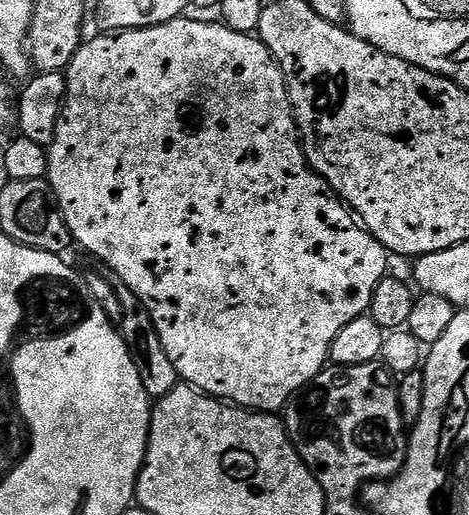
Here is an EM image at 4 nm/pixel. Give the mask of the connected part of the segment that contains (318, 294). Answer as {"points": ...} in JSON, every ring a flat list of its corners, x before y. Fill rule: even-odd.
{"points":[[181,17,181,18,176,18,176,19,174,19,174,20,170,20,170,21,168,21,168,22,167,22,167,23,166,23,166,24,158,24,158,25,156,25,156,26,155,26,155,27,148,27,148,28,140,28,140,29,138,29,138,30,132,30,132,31,119,31,119,32,117,32,117,33,102,33,102,34,100,34,100,35,99,35,99,36,98,36,98,38,97,38,97,39,94,39,94,40,88,40,88,41,85,41,85,42,83,42,83,44,82,44,82,46,81,46,81,47,79,47,79,49,78,49,78,51,77,51,77,53,75,53,75,55,74,55,74,56,73,56,73,57,72,57,72,61,71,61,71,62,70,62,70,66,69,66,69,67,67,67,67,68,66,68,66,70,65,70,65,72,64,72,64,74,65,74,65,76,66,76,66,102,65,102,65,103,63,103,63,104,62,104,62,116,61,116,61,117,60,117,60,118,59,118,59,119,58,119,58,124,57,124,57,125,56,125,56,133,55,133,55,134,54,134,54,139,53,139,53,140,52,140,52,142,50,142,50,146,49,146,49,148,48,148,48,154,49,154,49,174,48,174,48,182,49,182,49,185,50,185,50,188,52,188,52,189,53,189,53,191,54,191,54,192,55,192,55,193,56,193,56,201,57,201,57,202,58,202,58,207,59,207,59,209,61,209,61,210,62,210,62,216,63,216,63,217,64,217,64,221,65,221,65,222,66,222,66,224,67,224,67,225,68,225,68,229,69,229,69,230,70,230,70,237,71,237,71,240,73,240,73,242,74,242,74,243,75,243,75,244,77,244,77,246,78,246,78,243,79,243,79,245,80,245,80,246,82,246,82,247,83,247,83,249,84,249,84,250,86,250,86,251,87,251,87,253,88,253,88,254,90,254,90,255,95,255,95,257,96,257,96,258,98,258,98,259,99,259,99,261,100,261,100,262,102,262,102,263,103,263,103,265,104,265,104,266,106,266,106,267,111,267,111,269,112,269,112,270,114,270,114,275,115,275,115,276,114,276,114,275,113,275,113,278,114,278,114,279,115,279,115,280,117,280,117,282,120,282,120,283,123,283,123,284,124,284,124,285,128,285,128,289,132,289,132,293,136,293,136,297,140,297,140,301,141,301,141,302,142,302,142,304,143,304,143,305,144,305,144,309,145,309,145,310,146,310,146,312,148,312,148,313,149,313,149,314,150,314,150,320,152,320,152,321,153,321,153,323,154,323,154,324,155,324,155,325,156,325,156,333,157,333,157,334,158,334,158,336,159,336,159,337,160,337,160,345,164,345,164,353,168,353,168,357,169,357,169,359,170,359,170,360,171,360,171,361,172,361,172,365,176,365,176,373,177,373,177,374,178,374,178,377,179,377,179,380,181,380,181,382,182,382,182,383,183,383,183,384,186,384,186,385,189,385,189,386,191,386,191,387,196,387,196,388,198,388,198,390,199,390,199,391,204,391,204,392,206,392,206,394,207,394,207,395,212,395,212,396,214,396,214,398,215,398,215,399,220,399,220,400,223,400,223,401,225,401,225,402,227,402,227,403,229,403,229,404,231,404,231,405,237,405,237,406,240,406,240,407,244,407,244,408,247,408,247,409,249,409,249,410,251,410,251,411,261,411,261,412,263,412,263,413,278,413,278,412,281,412,281,411,282,411,282,410,283,410,283,408,285,408,285,407,286,407,286,406,287,406,287,404,289,404,289,403,290,403,290,402,291,402,291,400,293,400,293,399,294,399,294,398,295,398,295,396,297,396,297,395,298,395,298,394,299,394,299,392,301,392,301,391,302,391,302,390,303,390,303,388,305,388,305,386,306,386,306,384,307,384,307,383,311,383,311,382,312,382,312,381,313,381,313,380,314,380,314,378,316,378,316,376,318,376,318,374,319,374,319,373,320,373,320,372,322,372,322,370,323,370,323,369,324,369,324,368,325,368,325,367,326,367,326,366,327,366,327,363,328,363,328,360,329,360,329,357,330,357,330,346,331,346,331,345,332,345,332,341,336,341,336,333,340,333,340,329,344,329,344,325,348,325,348,321,356,321,356,317,360,317,360,316,361,316,361,315,365,315,365,314,367,314,367,312,369,312,369,309,370,309,370,302,371,302,371,301,372,301,372,293,373,293,373,292,374,292,374,290,375,290,375,289,376,289,376,285,380,285,380,281,381,281,381,280,382,280,382,279,384,279,384,278,387,278,387,275,388,275,388,271,386,271,386,258,388,258,388,252,387,252,387,249,386,249,386,247,385,247,385,246,384,246,384,245,380,245,380,241,376,241,376,237,372,237,372,236,371,236,371,235,370,235,370,232,369,232,369,231,367,231,367,230,366,230,366,228,365,228,365,227,363,227,363,226,362,226,362,224,361,224,361,222,359,222,359,220,358,220,358,219,357,219,357,218,355,218,355,216,354,216,354,215,353,215,353,214,352,214,352,212,351,212,351,210,350,210,350,208,349,208,349,207,347,207,347,206,346,206,346,204,345,204,345,203,343,203,343,202,342,202,342,200,341,200,341,199,339,199,339,197,338,197,338,194,337,194,337,193,335,193,335,191,333,191,333,190,332,190,332,188,330,188,330,186,328,186,328,184,327,184,327,183,326,183,326,181,325,181,325,180,324,180,324,179,321,179,321,177,319,177,319,176,318,176,318,175,317,175,317,173,315,173,315,172,314,172,314,168,313,168,313,167,311,167,311,166,310,166,310,164,309,164,309,163,307,163,307,162,306,162,306,152,305,152,305,151,303,151,303,149,302,149,302,140,301,140,301,138,300,138,300,136,299,136,299,134,298,134,298,124,297,124,297,123,295,123,295,121,294,121,294,108,293,108,293,107,291,107,291,106,290,106,290,92,289,92,289,90,288,90,288,88,287,88,287,85,286,85,286,76,285,76,285,75,283,75,283,74,282,74,282,69,281,69,281,67,279,67,279,66,278,66,278,61,277,61,277,59,275,59,275,57,274,57,274,54,272,54,272,53,271,53,271,51,269,51,269,49,267,49,267,48,266,48,266,46,264,46,264,45,263,45,263,44,262,44,262,40,261,40,261,39,259,39,259,38,257,38,257,37,255,37,255,36,254,36,254,35,253,35,253,34,250,34,250,33,247,33,247,32,245,32,245,31,233,31,233,30,232,30,232,29,231,29,231,27,228,27,228,26,226,26,226,24,225,24,225,23,223,23,223,22,221,22,221,21,215,21,215,23,205,23,205,21,204,21,204,20,202,20,202,19,188,19,188,18,189,18,189,17]]}

